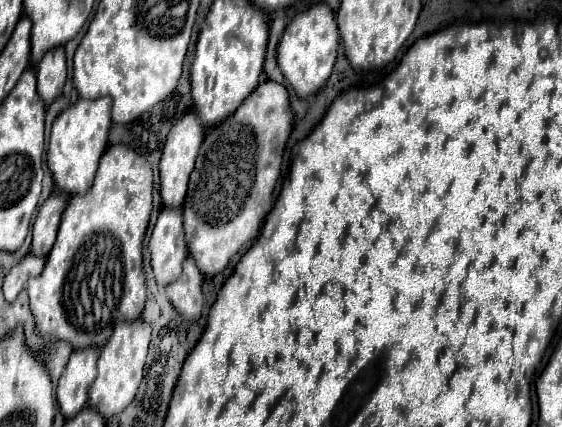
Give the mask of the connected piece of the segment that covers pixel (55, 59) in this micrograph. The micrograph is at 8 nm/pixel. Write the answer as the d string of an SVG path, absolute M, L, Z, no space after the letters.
M52 48L42 56L36 70L38 78L38 96L44 104L52 104L56 96L60 96L66 82L66 58L64 48Z

